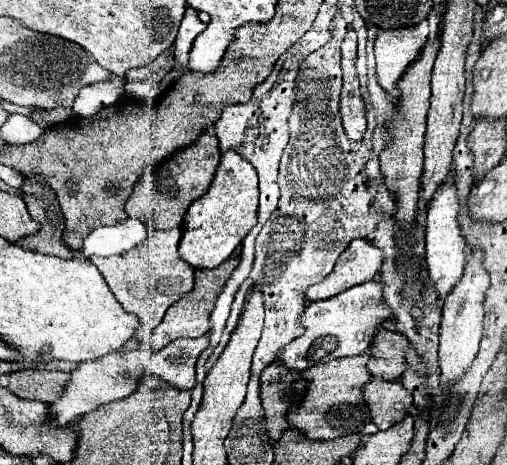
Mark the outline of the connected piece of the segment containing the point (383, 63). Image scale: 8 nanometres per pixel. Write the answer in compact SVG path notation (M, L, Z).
M428 19L420 21L420 25L404 27L404 29L378 29L374 39L376 53L376 77L380 87L390 95L398 95L396 81L404 73L404 69L418 57L420 49L428 39Z

